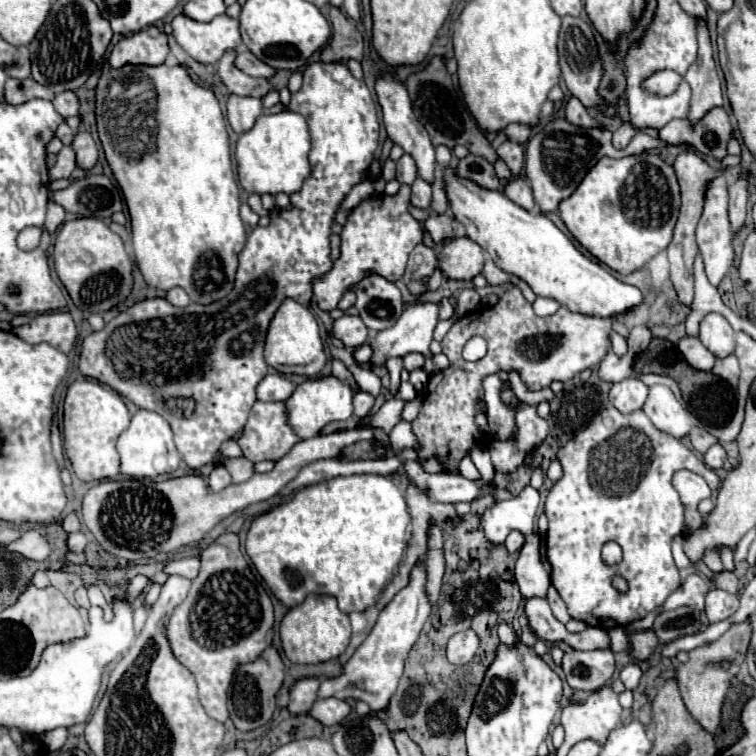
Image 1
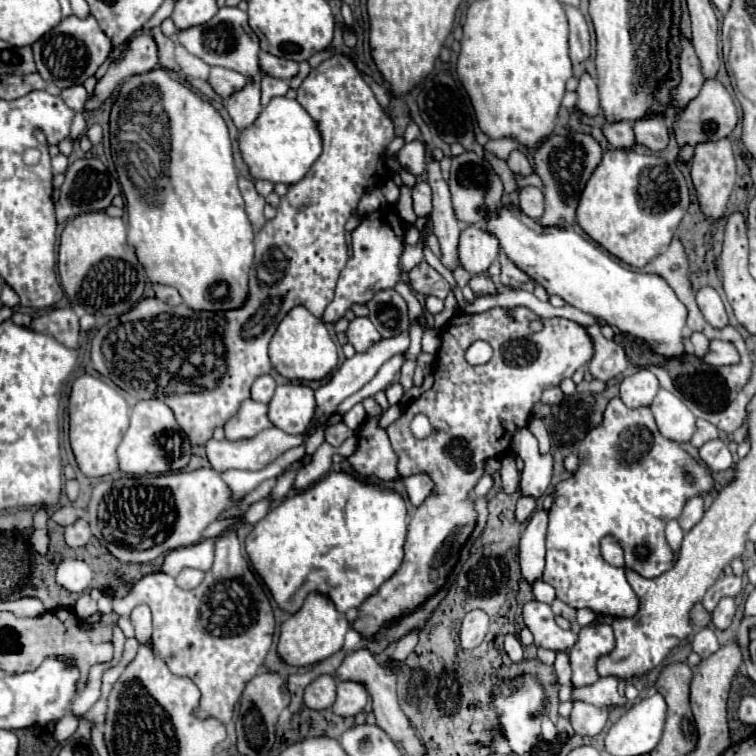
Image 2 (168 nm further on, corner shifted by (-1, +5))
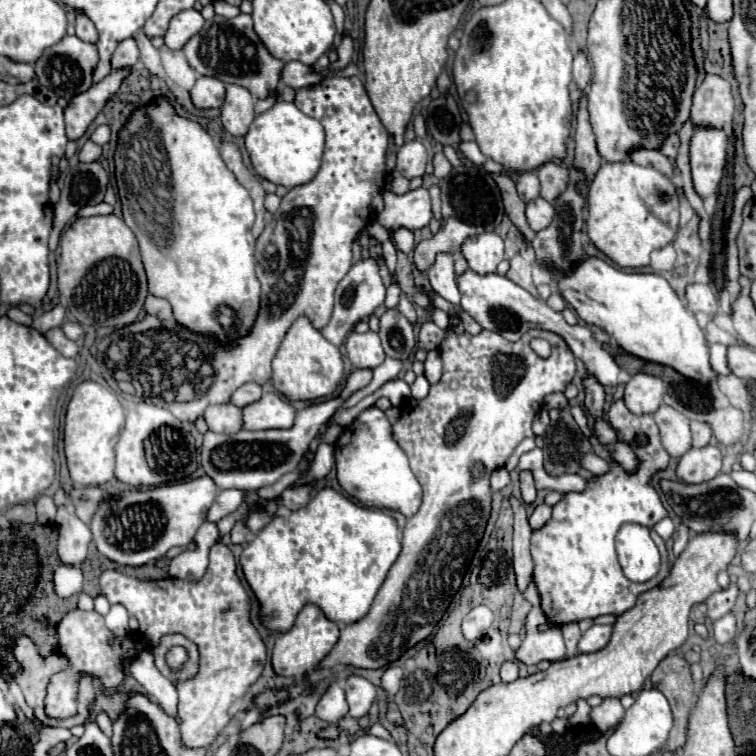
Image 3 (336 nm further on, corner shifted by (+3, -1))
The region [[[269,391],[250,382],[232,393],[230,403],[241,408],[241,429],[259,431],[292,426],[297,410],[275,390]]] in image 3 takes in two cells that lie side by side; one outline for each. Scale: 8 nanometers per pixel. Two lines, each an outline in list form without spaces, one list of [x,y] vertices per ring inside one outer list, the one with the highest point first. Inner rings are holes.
[[[253,382],[243,384],[240,388],[237,388],[235,392],[232,393],[230,397],[230,403],[237,408],[242,408],[246,404],[251,404],[251,402],[260,400],[265,388],[259,384]]]
[[[275,390],[264,391],[260,400],[241,408],[241,429],[259,431],[292,426],[296,409]]]

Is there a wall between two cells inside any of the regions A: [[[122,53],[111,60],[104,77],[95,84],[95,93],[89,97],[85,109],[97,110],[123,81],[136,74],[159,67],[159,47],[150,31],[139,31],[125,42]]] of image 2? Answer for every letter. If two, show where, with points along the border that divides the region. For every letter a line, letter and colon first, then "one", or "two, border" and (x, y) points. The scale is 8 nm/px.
A: one

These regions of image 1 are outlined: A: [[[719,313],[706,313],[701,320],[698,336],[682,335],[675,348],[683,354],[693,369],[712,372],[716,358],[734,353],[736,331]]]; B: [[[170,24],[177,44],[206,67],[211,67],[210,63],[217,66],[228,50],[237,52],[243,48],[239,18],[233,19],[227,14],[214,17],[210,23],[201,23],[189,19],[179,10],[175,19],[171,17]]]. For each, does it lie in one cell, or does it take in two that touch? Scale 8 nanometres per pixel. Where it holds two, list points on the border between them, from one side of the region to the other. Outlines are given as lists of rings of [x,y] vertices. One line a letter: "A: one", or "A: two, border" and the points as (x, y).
A: two, border (698, 336), (697, 338), (716, 357)
B: one

